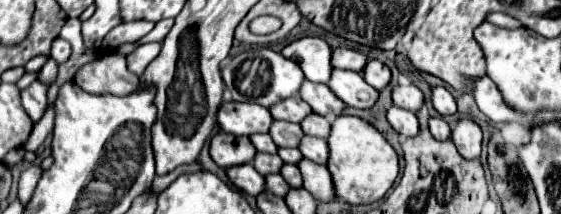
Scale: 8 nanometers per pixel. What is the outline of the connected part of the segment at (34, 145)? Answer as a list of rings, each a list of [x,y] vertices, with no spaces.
[[[53,106],[47,108],[45,116],[41,118],[41,122],[37,122],[37,126],[33,126],[33,132],[31,132],[31,136],[29,136],[29,140],[25,142],[23,148],[29,150],[29,152],[35,152],[35,150],[41,146],[41,142],[43,142],[51,132],[53,132]]]

